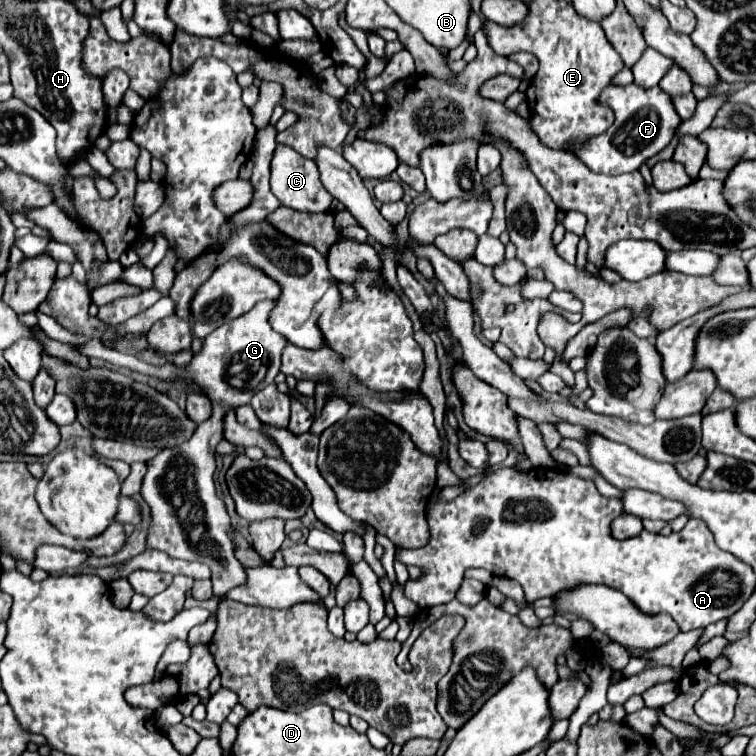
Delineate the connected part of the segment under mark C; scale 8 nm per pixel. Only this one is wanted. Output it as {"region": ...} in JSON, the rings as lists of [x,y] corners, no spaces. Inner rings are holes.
{"region":[[[277,145],[273,161],[271,161],[271,191],[275,197],[285,205],[295,211],[305,211],[305,213],[323,213],[331,207],[331,193],[323,187],[319,179],[319,169],[311,159],[305,159],[297,151],[293,151],[287,145]]]}

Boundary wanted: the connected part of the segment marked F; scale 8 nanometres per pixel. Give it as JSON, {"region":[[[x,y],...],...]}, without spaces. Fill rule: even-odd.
{"region":[[[635,83],[625,87],[607,87],[599,100],[613,109],[615,123],[605,133],[573,151],[595,173],[621,175],[637,171],[649,157],[657,155],[671,143],[675,129],[681,123],[669,95],[659,87],[643,89]]]}

